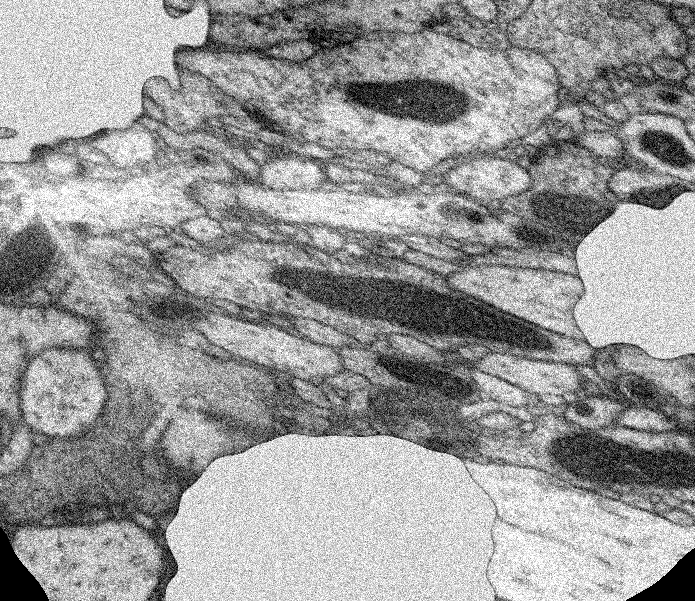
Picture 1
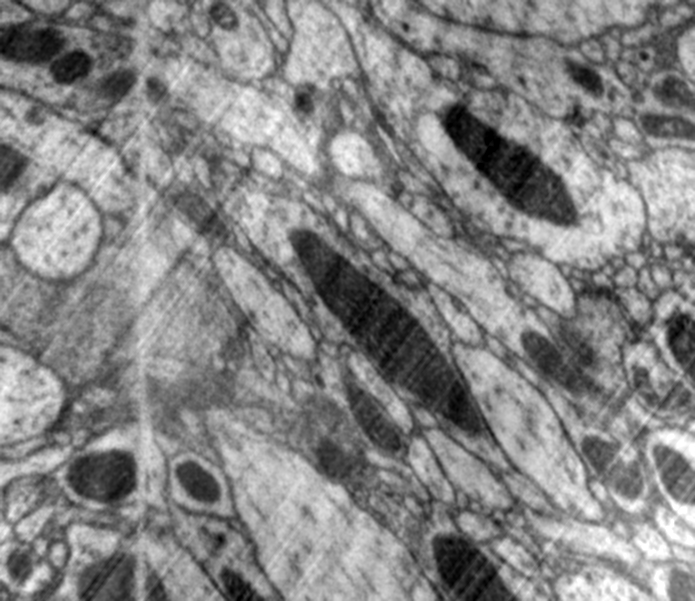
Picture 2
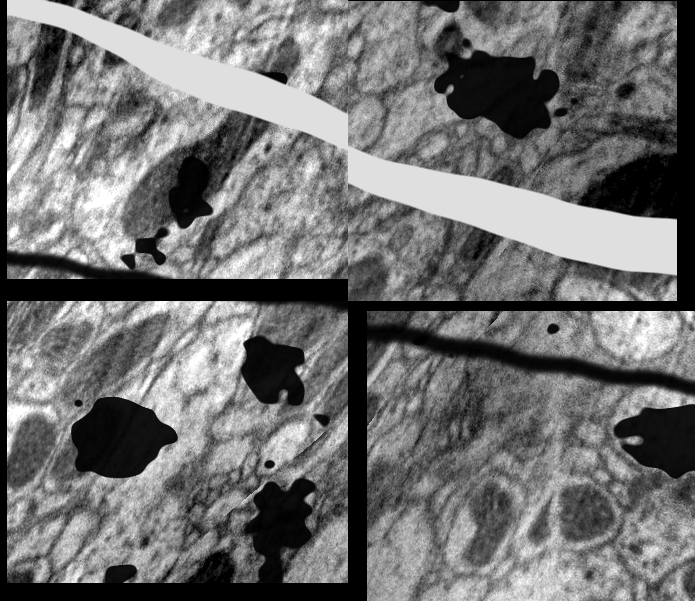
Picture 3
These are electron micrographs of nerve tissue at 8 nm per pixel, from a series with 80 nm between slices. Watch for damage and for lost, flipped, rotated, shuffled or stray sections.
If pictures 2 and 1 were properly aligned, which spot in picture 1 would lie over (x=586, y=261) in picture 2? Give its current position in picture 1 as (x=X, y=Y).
(x=524, y=135)

